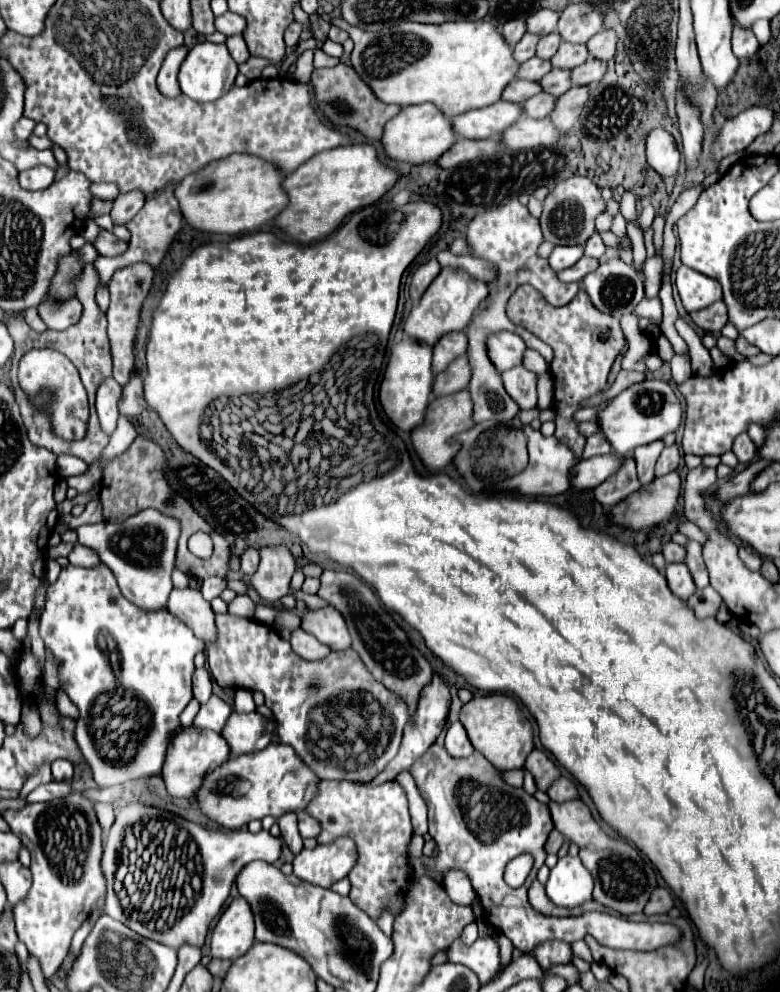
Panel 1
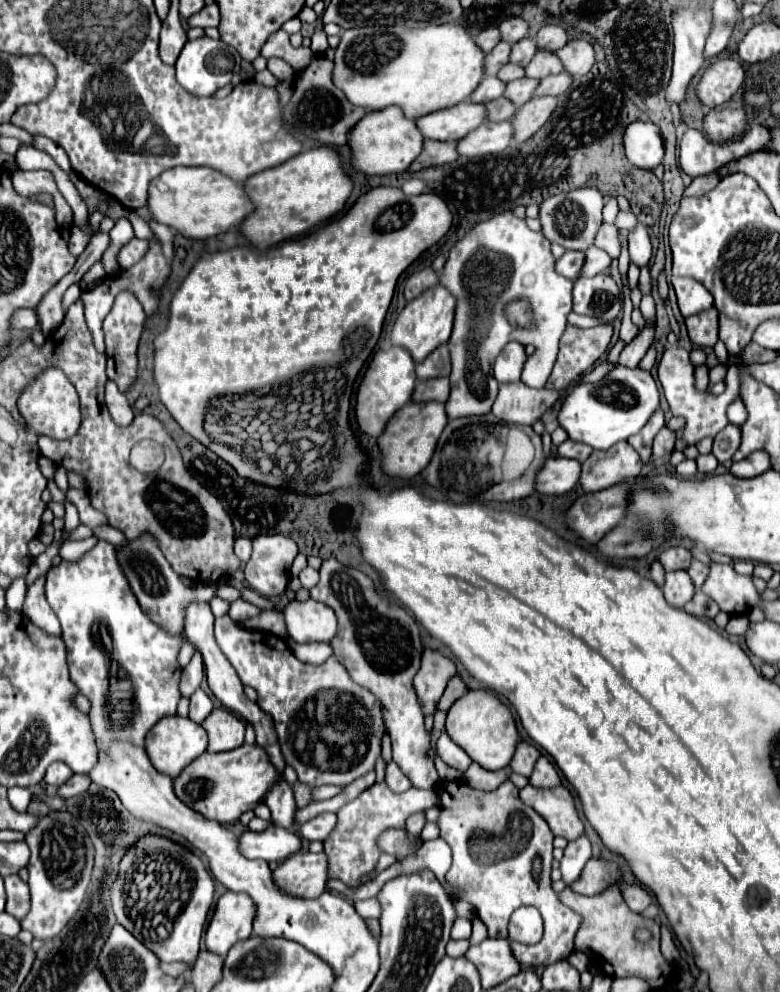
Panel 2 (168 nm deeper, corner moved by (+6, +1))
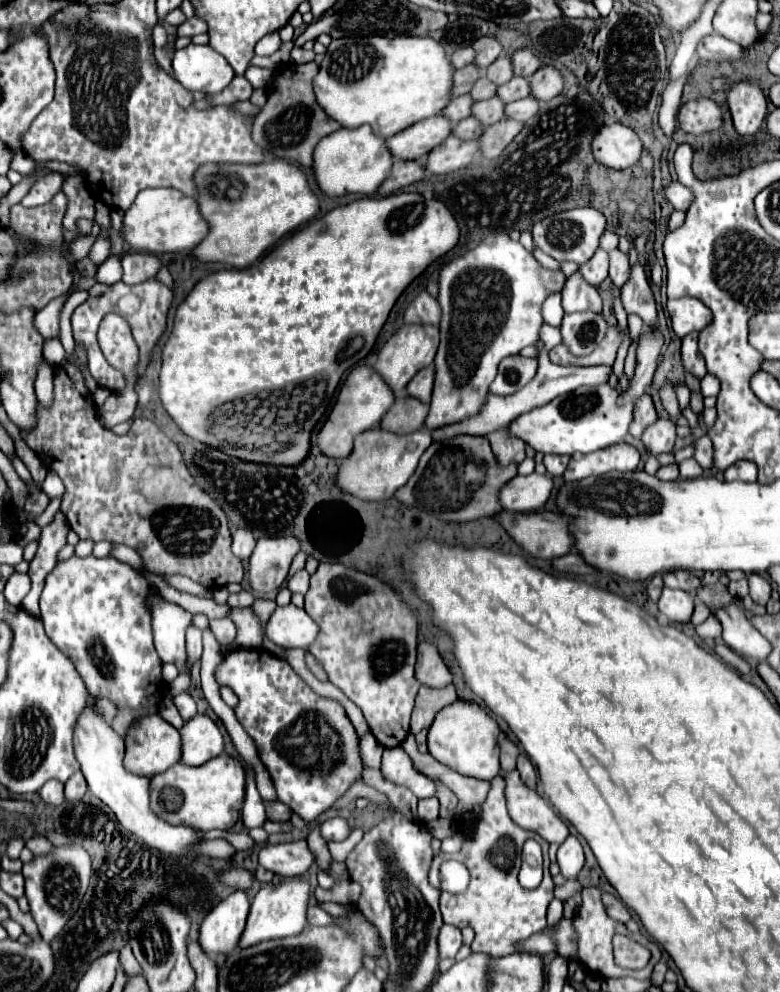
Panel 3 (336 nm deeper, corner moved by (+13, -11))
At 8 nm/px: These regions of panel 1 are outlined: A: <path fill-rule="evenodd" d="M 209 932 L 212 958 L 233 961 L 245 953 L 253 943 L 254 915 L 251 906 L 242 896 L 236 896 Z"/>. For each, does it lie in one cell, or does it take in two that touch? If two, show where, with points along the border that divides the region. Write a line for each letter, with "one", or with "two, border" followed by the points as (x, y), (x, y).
A: one

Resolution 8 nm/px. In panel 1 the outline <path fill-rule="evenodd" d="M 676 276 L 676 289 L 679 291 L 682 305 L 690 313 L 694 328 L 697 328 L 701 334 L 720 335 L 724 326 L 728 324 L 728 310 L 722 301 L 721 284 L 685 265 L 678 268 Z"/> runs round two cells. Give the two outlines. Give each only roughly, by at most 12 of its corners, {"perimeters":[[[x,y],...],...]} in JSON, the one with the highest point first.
{"perimeters":[[[685,265],[676,289],[687,312],[722,301],[715,279]],[[723,301],[690,313],[701,334],[720,335],[728,324]]]}

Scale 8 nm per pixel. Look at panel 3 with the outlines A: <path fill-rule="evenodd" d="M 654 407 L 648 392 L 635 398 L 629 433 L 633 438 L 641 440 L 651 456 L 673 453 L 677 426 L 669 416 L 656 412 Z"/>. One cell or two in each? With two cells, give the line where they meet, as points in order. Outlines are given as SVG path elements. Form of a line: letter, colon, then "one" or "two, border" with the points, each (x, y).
A: two, border (660, 414), (643, 431), (641, 439)

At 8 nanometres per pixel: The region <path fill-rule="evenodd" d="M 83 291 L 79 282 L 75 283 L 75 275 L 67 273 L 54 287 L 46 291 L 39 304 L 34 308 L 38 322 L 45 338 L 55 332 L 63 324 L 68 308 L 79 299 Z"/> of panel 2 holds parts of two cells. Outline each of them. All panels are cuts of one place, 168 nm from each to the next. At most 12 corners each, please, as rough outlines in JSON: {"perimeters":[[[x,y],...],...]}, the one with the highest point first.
{"perimeters":[[[67,273],[34,308],[45,338],[63,324],[65,291],[75,283]],[[79,282],[73,283],[63,296],[63,310],[79,299],[83,291]]]}

